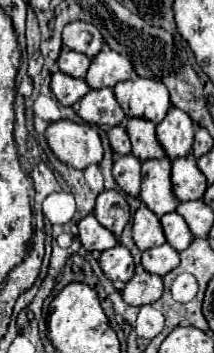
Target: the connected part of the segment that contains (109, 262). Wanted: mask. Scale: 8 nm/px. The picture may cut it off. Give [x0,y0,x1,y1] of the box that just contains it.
[100,245,134,283]

